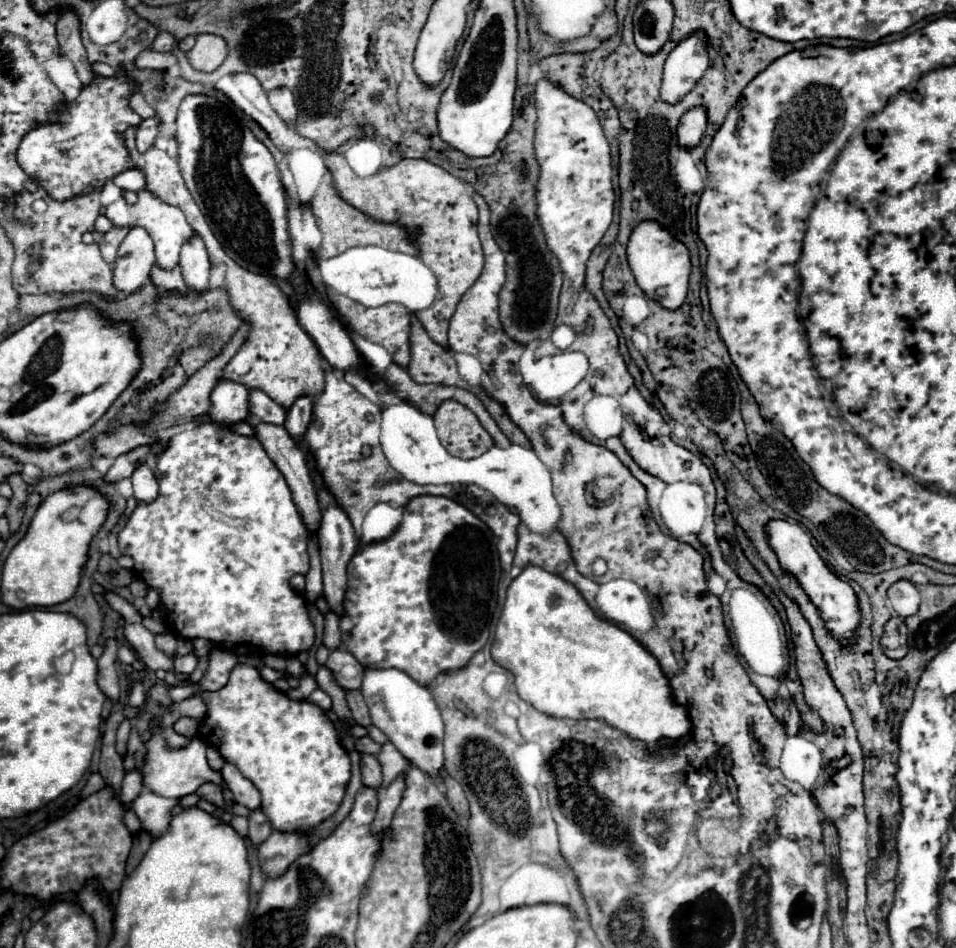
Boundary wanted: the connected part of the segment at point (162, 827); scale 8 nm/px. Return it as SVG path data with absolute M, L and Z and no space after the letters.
M143 790L133 802L131 810L141 820L141 828L151 834L151 838L159 838L167 832L171 822L171 810L179 804L177 798L163 798L149 790Z

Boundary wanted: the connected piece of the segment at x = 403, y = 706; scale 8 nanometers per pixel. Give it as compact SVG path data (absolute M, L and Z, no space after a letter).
M365 668L363 674L363 684L361 684L361 694L369 706L371 720L373 724L385 732L385 736L395 744L395 748L415 766L419 766L423 772L431 774L433 778L439 776L439 770L443 768L443 720L439 714L439 708L431 696L431 692L415 682L411 676L397 668Z

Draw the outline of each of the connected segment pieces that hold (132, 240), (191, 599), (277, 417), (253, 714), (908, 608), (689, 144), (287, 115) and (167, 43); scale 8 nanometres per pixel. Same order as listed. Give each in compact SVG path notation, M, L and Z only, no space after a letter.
M131 228L117 250L113 284L125 296L135 294L145 286L149 270L155 264L153 240L145 228Z
M203 422L201 426L175 434L163 452L157 454L155 464L155 480L159 484L159 494L153 502L137 502L137 508L129 516L125 528L119 532L119 550L123 556L131 556L135 562L135 574L149 586L159 592L161 606L167 610L167 628L185 640L205 638L213 642L215 646L227 648L235 654L281 654L281 656L297 656L299 652L309 650L315 644L315 624L309 616L307 600L295 592L289 586L291 576L295 574L307 574L309 570L309 554L307 554L307 528L301 522L301 516L293 504L291 490L281 474L281 470L273 464L273 460L267 456L263 446L253 436L239 436L231 432L227 426L221 426L217 422Z
M257 388L249 390L249 410L261 422L269 422L269 424L285 422L285 408L281 408L263 390L257 390Z
M237 664L231 670L229 682L217 692L199 692L209 704L207 716L199 728L197 738L209 746L217 746L221 756L233 766L239 764L239 772L253 782L261 794L261 812L269 818L271 828L277 832L311 832L321 822L329 820L343 802L343 796L331 796L331 786L343 794L351 778L351 762L345 748L339 744L337 732L325 712L305 700L293 702L285 694L277 692L271 684L263 682L259 670L253 666Z
M899 580L895 582L889 592L887 592L887 598L891 602L891 606L895 608L895 612L901 616L901 618L907 618L907 616L913 616L917 610L919 610L919 590L915 584L911 584L909 580Z
M697 106L689 112L683 114L683 118L679 120L679 128L677 128L677 144L681 148L695 148L701 142L701 136L705 132L707 126L707 116L705 116L705 108Z
M275 88L271 90L269 94L269 102L271 106L275 108L275 112L289 124L295 122L297 118L297 108L295 108L295 100L293 100L293 94L287 90L287 88Z
M159 32L151 44L151 50L155 52L171 52L171 48L175 46L175 38L169 32Z

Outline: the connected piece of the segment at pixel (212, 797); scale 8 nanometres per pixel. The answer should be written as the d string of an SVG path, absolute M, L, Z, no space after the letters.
M201 784L201 786L199 786L199 792L195 792L195 794L201 796L203 800L215 804L215 808L219 808L219 810L225 808L225 800L223 800L221 786L219 786L219 784Z

